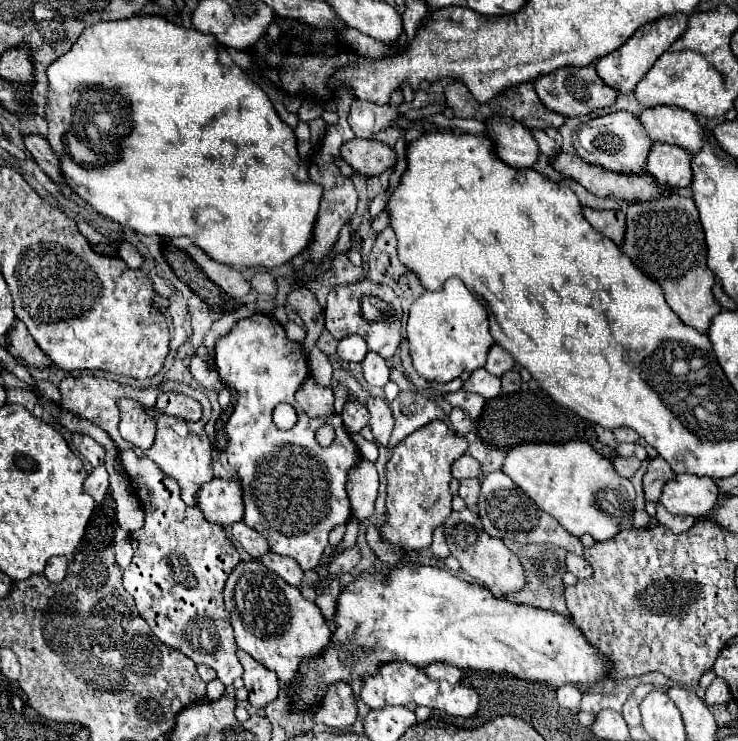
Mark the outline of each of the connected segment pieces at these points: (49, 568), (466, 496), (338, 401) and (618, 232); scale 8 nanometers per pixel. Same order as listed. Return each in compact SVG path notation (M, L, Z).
M51 557L45 565L45 577L49 581L61 581L65 577L65 569L67 569L67 557Z
M465 479L459 483L459 497L469 505L477 505L477 497L479 497L479 481L477 479Z
M339 384L333 389L334 393L334 408L337 414L341 414L344 404L347 401L348 389L345 385Z
M583 207L583 217L603 235L607 235L611 241L621 245L623 233L625 233L625 211L597 211L591 207Z

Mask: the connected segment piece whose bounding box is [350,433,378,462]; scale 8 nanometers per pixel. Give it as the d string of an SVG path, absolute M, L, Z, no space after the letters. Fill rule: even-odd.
M359 433L351 434L350 437L358 447L362 457L367 457L367 459L373 462L377 460L378 448L374 442L367 441Z

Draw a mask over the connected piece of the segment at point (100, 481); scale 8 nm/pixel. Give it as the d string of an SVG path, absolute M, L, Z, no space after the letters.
M97 467L93 469L93 473L85 479L85 491L97 501L101 503L107 495L107 489L109 489L109 473L105 467Z

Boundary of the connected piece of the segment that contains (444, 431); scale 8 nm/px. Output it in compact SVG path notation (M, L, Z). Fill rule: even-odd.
M443 421L431 423L431 427L415 431L413 435L409 435L409 439L405 439L405 443L393 447L391 459L387 463L387 519L379 529L383 541L399 547L403 553L423 551L431 545L433 531L441 527L445 519L451 515L451 493L449 493L451 463L459 459L465 453L465 449L467 449L465 437L455 435Z

